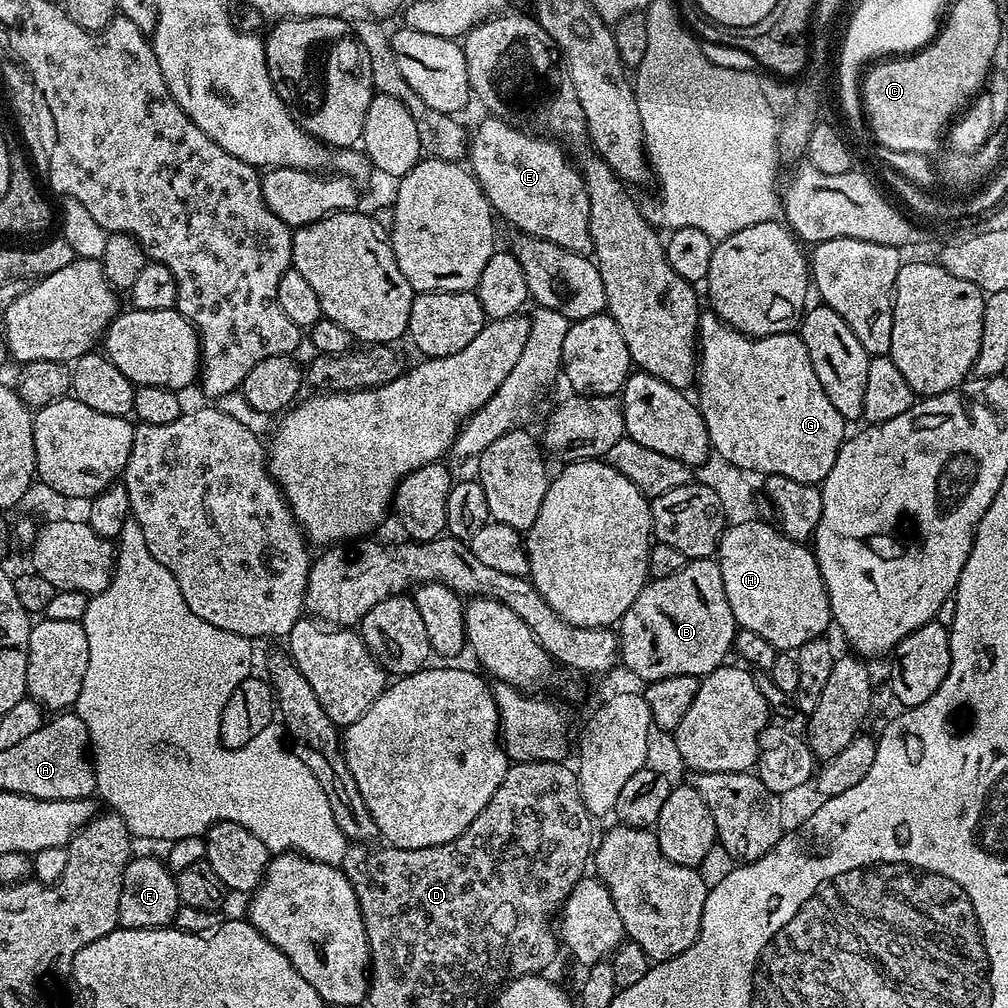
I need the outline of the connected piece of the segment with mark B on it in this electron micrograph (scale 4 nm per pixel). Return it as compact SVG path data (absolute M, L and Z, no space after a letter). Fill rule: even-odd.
M715 559L688 560L678 574L670 578L649 579L644 589L634 598L630 610L620 619L618 635L620 638L619 663L625 664L643 682L674 678L675 676L695 676L703 678L721 667L733 651L732 643L738 625L730 602L726 602L726 586L722 586L722 570Z

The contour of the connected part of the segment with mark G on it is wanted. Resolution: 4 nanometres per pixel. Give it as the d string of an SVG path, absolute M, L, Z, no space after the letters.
M708 310L700 317L700 324L696 328L698 337L698 389L700 400L698 407L702 418L706 422L708 437L712 443L712 452L722 457L734 466L742 466L742 470L754 470L765 477L785 476L794 478L794 482L806 482L817 486L823 484L826 474L830 474L830 466L834 466L834 458L838 458L838 450L846 439L846 421L838 410L826 398L826 390L822 390L822 382L818 382L818 374L814 374L814 366L810 366L810 354L802 342L802 338L795 331L774 334L773 336L747 336L716 317L715 312Z

